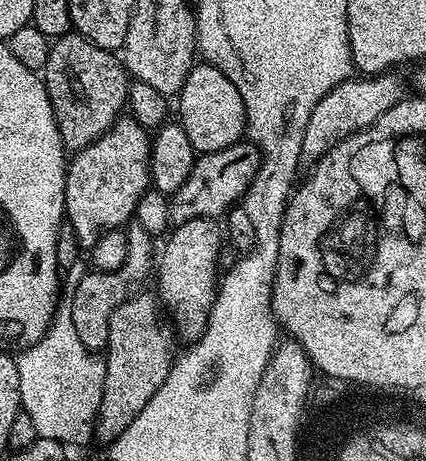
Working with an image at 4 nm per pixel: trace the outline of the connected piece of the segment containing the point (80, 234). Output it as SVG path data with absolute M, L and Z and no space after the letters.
M122 116L95 142L69 159L66 167L65 217L72 224L74 234L83 247L93 246L103 232L125 227L134 218L139 200L152 186L151 145L151 131L141 126L135 118Z

